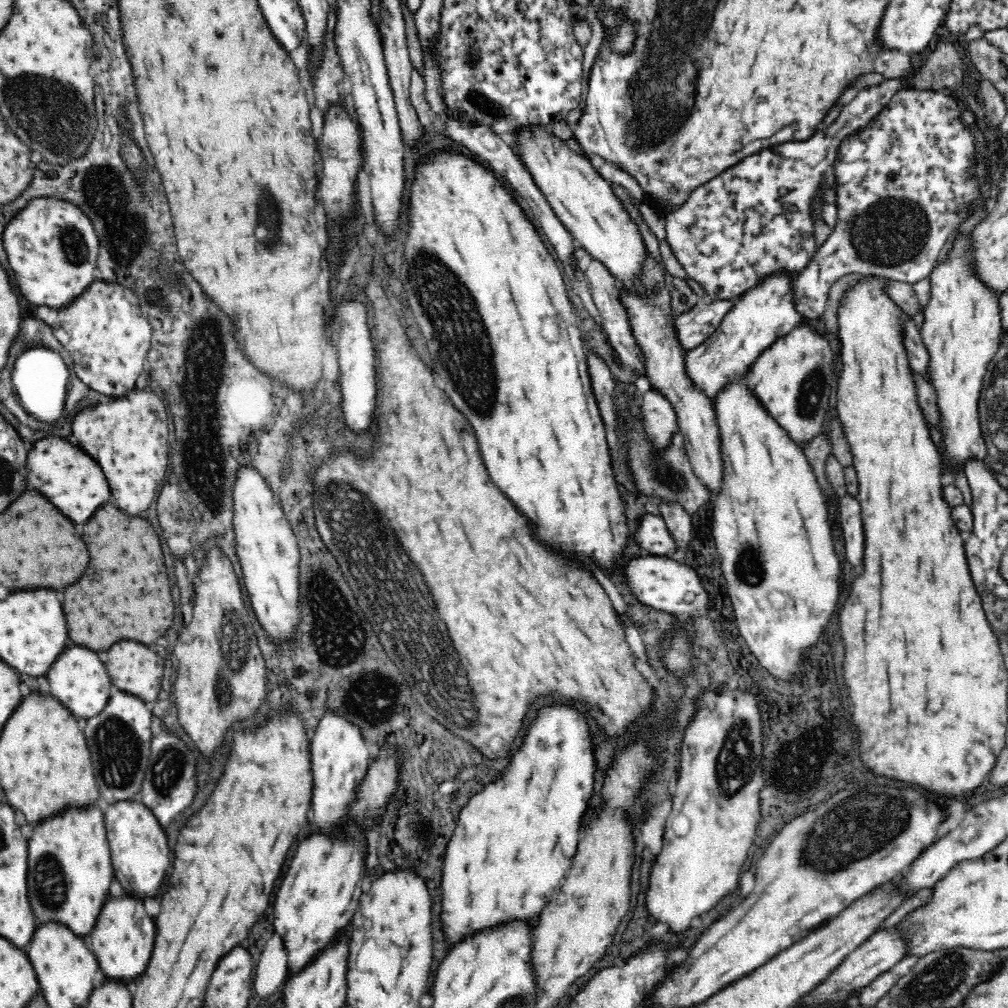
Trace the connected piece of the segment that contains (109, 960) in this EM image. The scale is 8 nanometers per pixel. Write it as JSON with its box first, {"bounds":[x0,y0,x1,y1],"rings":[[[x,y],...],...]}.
{"bounds":[88,894,154,984],"rings":[[[122,894],[118,898],[110,896],[104,903],[100,918],[96,920],[96,926],[90,932],[88,944],[98,959],[100,977],[120,980],[127,984],[130,980],[136,980],[148,966],[153,951],[152,940],[154,920],[144,910],[142,900]]]}

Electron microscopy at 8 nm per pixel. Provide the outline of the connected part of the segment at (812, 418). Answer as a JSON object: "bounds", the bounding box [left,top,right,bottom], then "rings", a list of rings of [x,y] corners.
{"bounds":[744,321,836,448],"rings":[[[803,321],[787,336],[763,350],[744,378],[748,389],[752,389],[756,399],[760,399],[764,405],[764,410],[776,419],[784,431],[788,432],[790,439],[801,448],[822,432],[828,398],[836,380],[836,357],[826,336],[818,334]]]}

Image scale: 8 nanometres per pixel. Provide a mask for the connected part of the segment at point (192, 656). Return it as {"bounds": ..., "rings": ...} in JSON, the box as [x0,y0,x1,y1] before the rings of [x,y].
{"bounds":[174,548,266,756],"rings":[[[210,548],[202,566],[199,567],[198,578],[200,582],[196,586],[192,620],[180,632],[174,646],[174,656],[178,660],[174,700],[176,700],[182,728],[188,732],[188,736],[204,756],[212,756],[214,748],[218,748],[224,742],[222,736],[232,728],[232,724],[252,716],[265,699],[266,664],[262,657],[262,650],[258,648],[250,610],[242,598],[238,576],[234,573],[232,562],[220,548]]]}

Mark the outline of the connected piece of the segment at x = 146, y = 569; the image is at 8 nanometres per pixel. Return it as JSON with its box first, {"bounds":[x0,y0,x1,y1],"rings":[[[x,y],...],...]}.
{"bounds":[62,502,174,650],"rings":[[[110,502],[84,524],[82,536],[90,550],[90,566],[80,580],[64,588],[62,600],[70,638],[92,650],[106,650],[124,638],[154,644],[174,620],[174,602],[156,530],[148,520],[128,516]]]}

